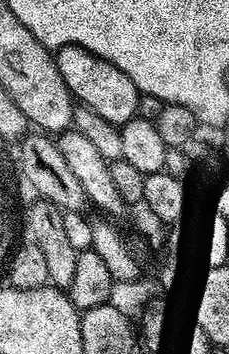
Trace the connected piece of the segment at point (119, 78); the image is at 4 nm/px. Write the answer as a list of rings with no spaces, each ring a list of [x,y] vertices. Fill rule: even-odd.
[[[65,45],[54,53],[54,62],[77,104],[96,111],[96,115],[101,115],[103,119],[108,119],[108,123],[119,127],[138,116],[140,94],[136,83],[132,83],[132,79],[128,79],[120,67],[108,63],[108,59],[100,59],[79,45]]]

